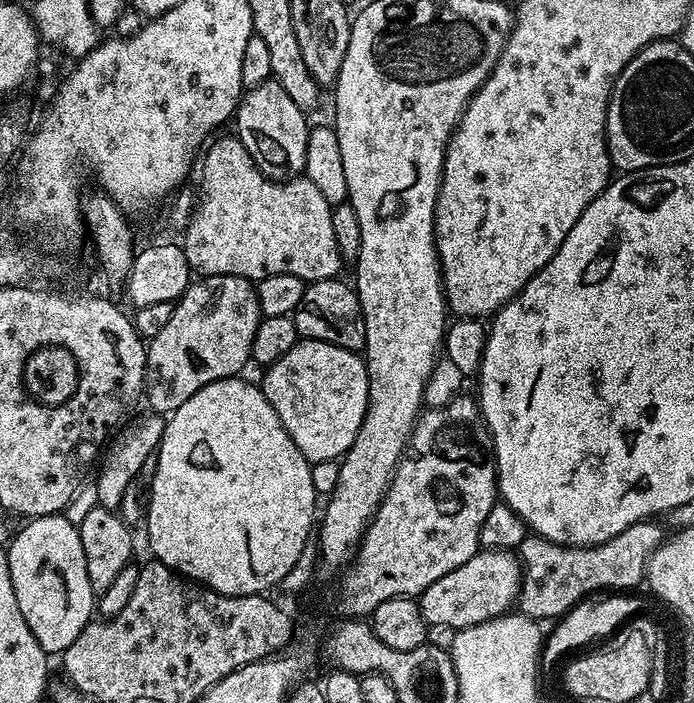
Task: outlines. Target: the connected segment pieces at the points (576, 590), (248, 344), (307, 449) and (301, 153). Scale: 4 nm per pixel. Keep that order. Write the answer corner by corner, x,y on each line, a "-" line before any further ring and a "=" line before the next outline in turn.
643,520
641,524
635,524
626,530
622,530
622,534
614,534
614,538
610,538
601,544
591,544
588,548
570,548
566,544
555,544
541,536
528,534
518,547
518,559
522,569
520,595
518,597
519,611
525,616
533,616
536,620
551,621
552,616
554,618
564,616
585,598
591,597
593,594
603,593
603,588
610,588
606,590
635,589
632,587
639,580
641,583
645,579
648,571
648,559
652,557
656,547
664,543
666,539
666,532
663,530
665,531
659,523
=
206,276
189,283
166,326
147,345
146,404
153,413
171,414
202,386
236,378
252,360
254,334
261,322
253,281
245,276
=
304,339
286,350
282,358
263,369
262,395
266,402
270,402
270,406
274,406
274,414
278,414
283,435
292,440
298,450
302,450
309,462
317,464
340,460
350,450
350,446
354,446
354,438
358,438
358,430
368,409
368,365
360,352
334,346
325,340
=
274,79
263,80
241,95
234,117
234,135
246,146
250,158
267,180
283,182
304,171
310,122
305,109
299,108

